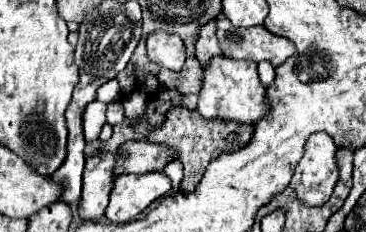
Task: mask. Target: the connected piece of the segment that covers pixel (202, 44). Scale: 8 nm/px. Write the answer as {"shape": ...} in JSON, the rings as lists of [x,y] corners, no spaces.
{"shape":[[[215,19],[201,27],[199,37],[195,41],[195,55],[201,65],[207,65],[213,55],[221,55],[221,49],[219,49],[217,37],[215,37]]]}

